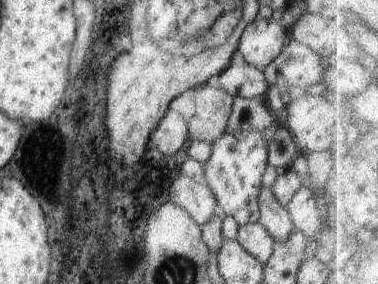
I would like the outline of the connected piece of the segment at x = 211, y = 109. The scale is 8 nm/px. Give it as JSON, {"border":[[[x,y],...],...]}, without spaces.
{"border":[[[201,86],[195,93],[195,115],[188,119],[192,141],[213,144],[226,133],[234,98],[221,88]]]}

